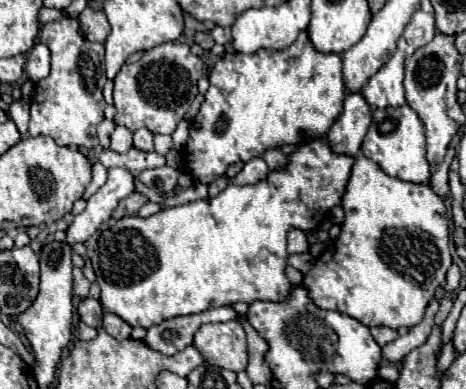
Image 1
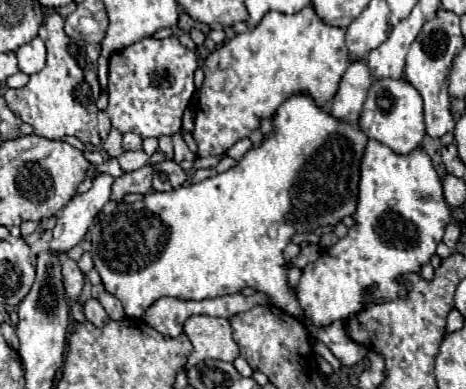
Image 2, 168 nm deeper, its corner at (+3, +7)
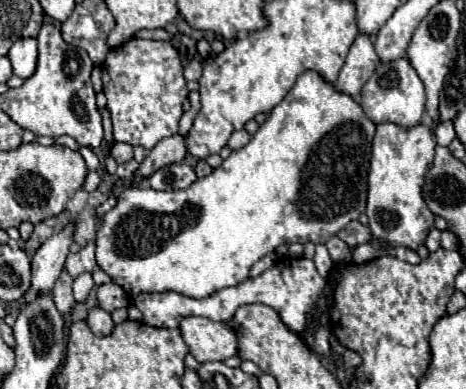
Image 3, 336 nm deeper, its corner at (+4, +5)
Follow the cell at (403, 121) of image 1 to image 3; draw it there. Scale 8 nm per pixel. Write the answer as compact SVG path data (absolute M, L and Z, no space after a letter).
M399 58L399 62L379 64L375 68L375 74L363 86L357 102L373 124L393 122L401 128L413 128L421 122L425 112L425 90L415 70L411 70L411 64L407 62L407 58Z

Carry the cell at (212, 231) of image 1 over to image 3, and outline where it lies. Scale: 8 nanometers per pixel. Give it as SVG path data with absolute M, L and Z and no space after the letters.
M303 72L295 86L287 92L287 96L269 112L267 120L263 126L259 126L259 130L255 132L255 136L251 138L251 142L247 146L243 146L241 150L231 152L231 156L227 160L223 160L223 164L213 170L209 176L199 178L197 182L193 182L187 190L173 190L173 192L157 192L153 188L137 188L137 186L129 186L119 194L119 202L113 210L109 210L103 216L103 222L99 226L97 232L97 264L103 272L107 272L111 276L111 280L121 286L127 296L133 300L143 292L163 292L163 290L175 290L177 294L189 296L189 298L207 298L223 288L229 286L237 286L239 282L245 282L249 278L249 270L255 262L259 262L263 256L271 254L275 248L283 246L283 244L293 244L293 242L315 242L315 244L325 244L331 236L335 236L341 228L345 228L349 222L357 220L363 212L365 212L365 202L367 202L367 170L369 170L369 158L371 158L371 140L375 134L375 124L367 122L367 118L363 118L363 110L359 110L359 104L347 96L347 94L339 94L329 82L325 82L319 74L315 72Z

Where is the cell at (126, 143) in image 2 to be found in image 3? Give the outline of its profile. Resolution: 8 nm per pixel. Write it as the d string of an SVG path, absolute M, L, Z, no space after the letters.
M115 142L111 148L111 156L117 160L117 164L129 162L133 160L133 146L127 142Z

